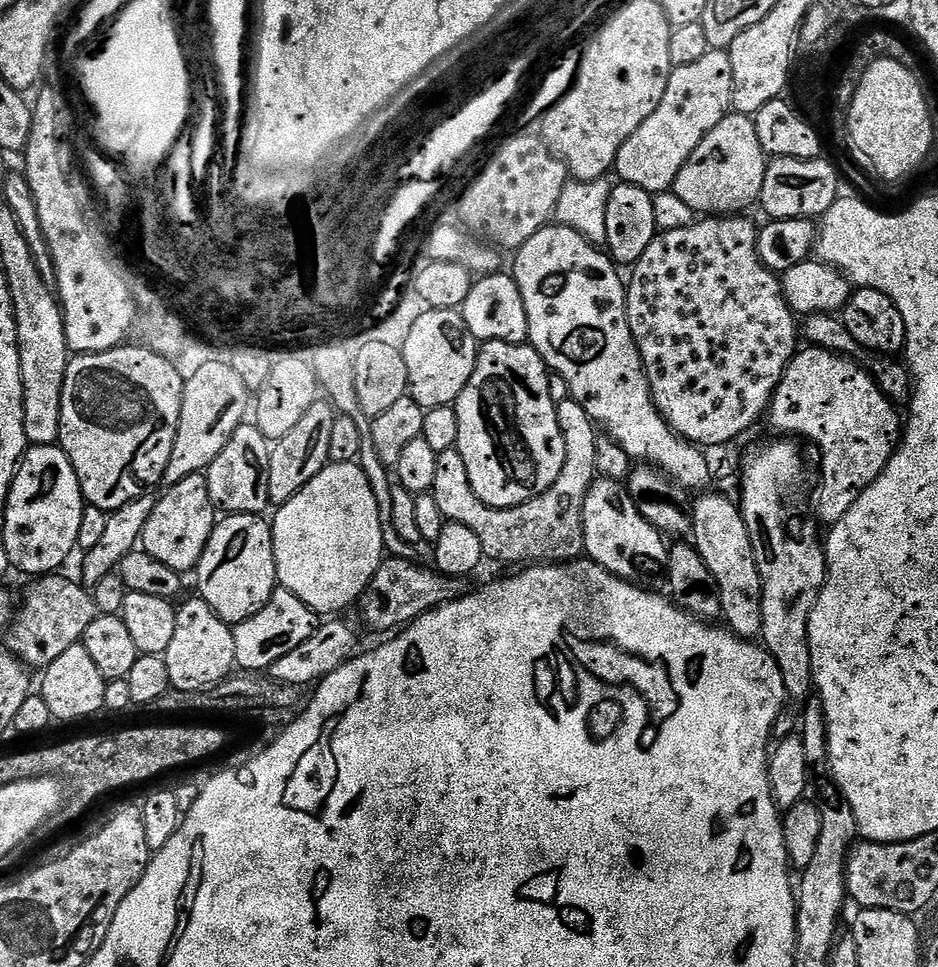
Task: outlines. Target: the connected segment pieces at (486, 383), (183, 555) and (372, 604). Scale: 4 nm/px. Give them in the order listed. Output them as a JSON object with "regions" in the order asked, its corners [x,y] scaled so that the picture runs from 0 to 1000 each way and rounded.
{"regions":[[[[521,352],[511,357],[512,365],[503,372],[503,386],[486,414],[486,457],[484,465],[495,479],[495,490],[504,511],[523,525],[547,525],[568,513],[584,508],[597,488],[599,479],[595,466],[598,454],[593,434],[593,418],[584,411],[583,391],[586,390],[576,367],[562,355],[541,356]]],[[[208,490],[189,496],[183,506],[162,523],[162,531],[154,544],[152,570],[158,571],[168,581],[181,585],[193,594],[204,593],[217,571],[220,560],[228,545],[227,522],[222,516],[222,506],[217,504],[216,491]]],[[[410,578],[406,581],[388,608],[386,626],[388,625],[389,647],[398,649],[401,654],[409,654],[413,649],[422,651],[430,646],[438,645],[449,635],[466,629],[468,625],[499,615],[500,597],[470,596],[468,592],[453,587],[447,587],[435,579]]]]}

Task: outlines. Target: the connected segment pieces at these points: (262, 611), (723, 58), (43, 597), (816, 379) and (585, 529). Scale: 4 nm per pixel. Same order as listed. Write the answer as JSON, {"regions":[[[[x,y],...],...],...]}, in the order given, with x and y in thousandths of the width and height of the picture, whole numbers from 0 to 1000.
{"regions":[[[[302,610],[291,611],[290,617],[271,636],[247,649],[247,681],[251,690],[253,692],[261,691],[262,694],[269,695],[264,697],[280,696],[292,685],[296,685],[296,680],[301,680],[301,676],[309,676],[309,672],[313,672],[313,668],[318,668],[322,664],[326,664],[326,660],[330,660],[335,648],[333,640],[335,640],[333,630],[326,628],[318,617]]],[[[756,52],[752,58],[744,60],[744,64],[736,64],[736,68],[717,70],[708,86],[708,95],[697,118],[693,118],[693,122],[689,122],[689,126],[684,126],[684,130],[680,130],[680,134],[676,134],[672,143],[667,143],[667,147],[663,147],[657,160],[656,181],[661,181],[660,185],[664,189],[680,192],[692,201],[713,198],[723,176],[727,176],[731,163],[740,159],[744,147],[748,147],[748,143],[753,143],[753,139],[757,139],[757,134],[761,134],[761,130],[765,130],[765,126],[770,126],[770,122],[777,119],[779,96],[780,73],[775,53]]],[[[51,594],[33,601],[34,605],[26,612],[26,622],[22,625],[20,622],[13,644],[3,659],[3,669],[31,692],[49,692],[62,676],[66,676],[66,672],[75,672],[75,668],[86,665],[92,647],[96,647],[104,635],[97,611],[86,603],[80,604],[64,595],[68,594]]],[[[861,358],[857,361],[850,363],[849,367],[841,373],[840,380],[837,381],[830,395],[827,397],[827,401],[823,404],[823,415],[817,423],[817,434],[823,437],[824,448],[835,449],[840,453],[850,453],[854,451],[857,455],[862,455],[864,458],[870,459],[870,463],[874,466],[874,502],[870,505],[870,521],[874,524],[874,534],[880,538],[883,544],[891,541],[902,532],[902,527],[906,527],[906,523],[914,515],[915,507],[920,507],[930,501],[934,495],[938,493],[943,480],[946,480],[948,473],[951,472],[955,465],[956,459],[962,454],[962,430],[958,430],[954,426],[952,415],[948,414],[941,405],[938,404],[938,400],[934,397],[933,392],[924,384],[921,385],[917,381],[912,381],[907,376],[907,371],[901,370],[899,367],[890,364],[883,364],[880,360],[872,360],[869,358]]],[[[643,494],[632,495],[620,514],[616,545],[620,571],[644,592],[658,596],[660,600],[668,600],[679,608],[694,609],[695,603],[705,599],[710,563],[704,559],[705,551],[691,542],[667,516],[660,499]]]]}

